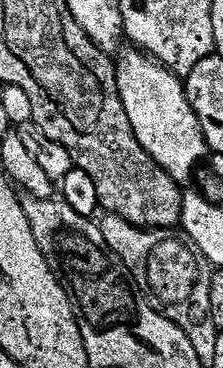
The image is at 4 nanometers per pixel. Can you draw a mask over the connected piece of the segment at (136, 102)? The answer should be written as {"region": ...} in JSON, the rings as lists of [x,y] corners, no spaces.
{"region":[[[128,48],[120,51],[121,59],[116,59],[117,67],[117,91],[123,100],[123,112],[127,112],[127,120],[131,120],[131,132],[135,132],[135,140],[143,144],[143,148],[149,155],[164,168],[170,176],[179,184],[185,184],[193,165],[206,157],[207,147],[205,137],[199,128],[199,120],[191,108],[191,104],[185,95],[185,83],[178,75],[166,70],[156,58],[149,57],[140,48]]]}

